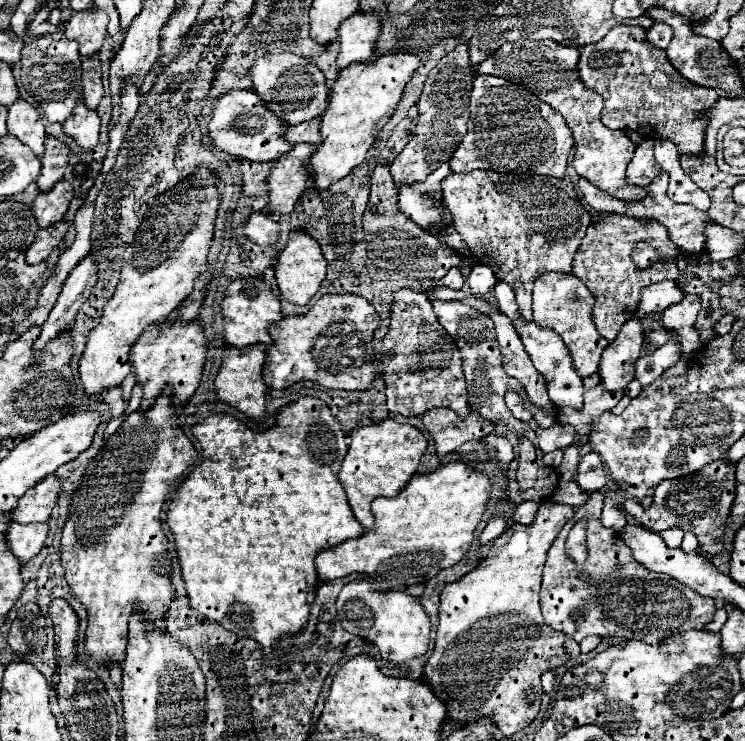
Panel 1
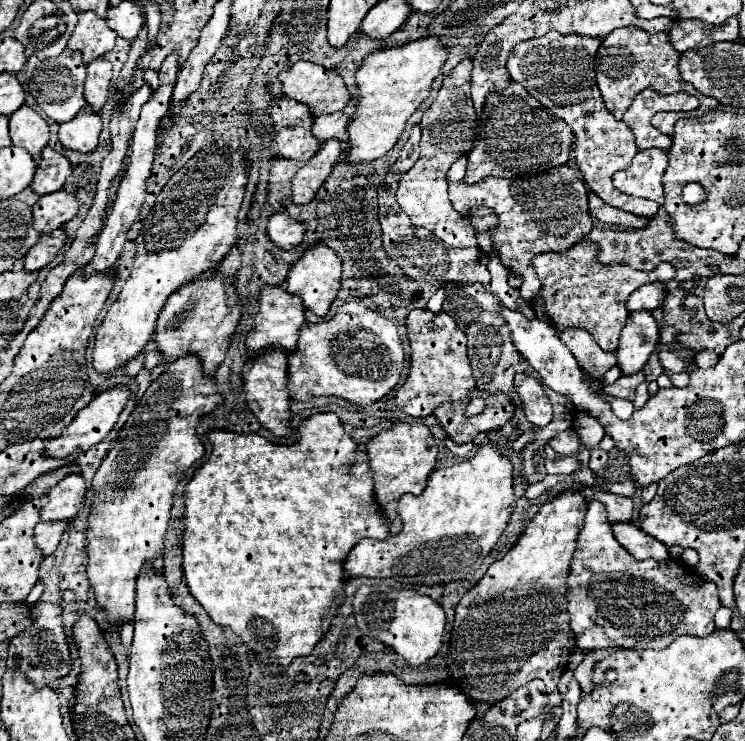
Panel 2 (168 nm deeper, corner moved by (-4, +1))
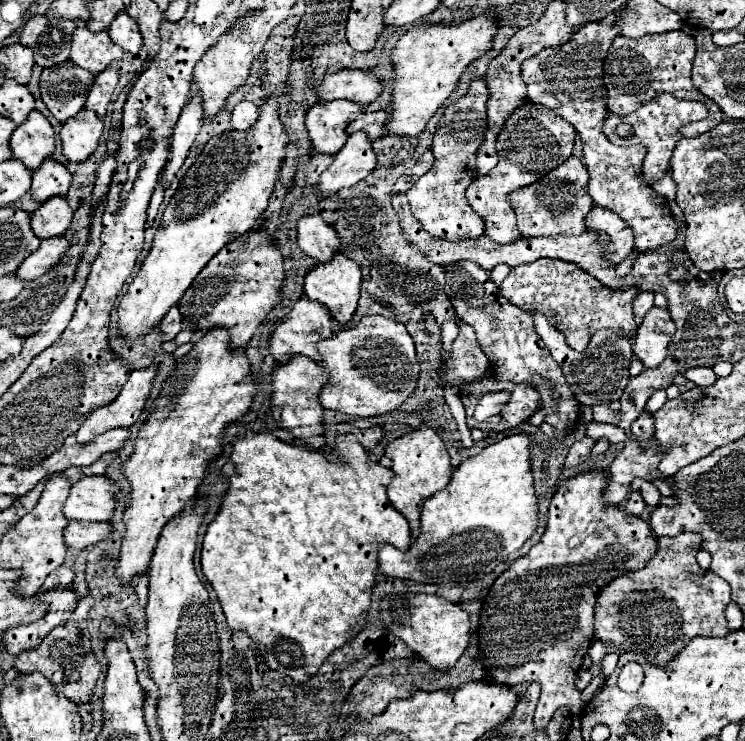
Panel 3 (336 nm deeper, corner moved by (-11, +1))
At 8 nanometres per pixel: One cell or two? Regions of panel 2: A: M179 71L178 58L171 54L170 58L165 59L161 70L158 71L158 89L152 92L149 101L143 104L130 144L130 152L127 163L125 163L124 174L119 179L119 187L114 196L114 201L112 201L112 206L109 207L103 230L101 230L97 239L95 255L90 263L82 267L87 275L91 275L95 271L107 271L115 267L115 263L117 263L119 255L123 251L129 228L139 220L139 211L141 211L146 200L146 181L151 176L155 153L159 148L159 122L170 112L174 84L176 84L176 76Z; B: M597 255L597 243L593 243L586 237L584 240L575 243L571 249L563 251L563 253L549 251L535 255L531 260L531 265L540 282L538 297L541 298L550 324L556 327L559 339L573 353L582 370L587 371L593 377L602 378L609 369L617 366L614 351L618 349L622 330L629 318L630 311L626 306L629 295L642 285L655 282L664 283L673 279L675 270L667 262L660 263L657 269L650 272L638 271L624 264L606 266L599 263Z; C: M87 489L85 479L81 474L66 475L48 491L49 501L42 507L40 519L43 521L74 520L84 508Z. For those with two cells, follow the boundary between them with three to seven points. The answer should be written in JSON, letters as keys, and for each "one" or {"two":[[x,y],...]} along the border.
{"A":"one","B":{"two":[[557,332],[572,327],[583,328],[602,348],[613,352]]},"C":"one"}

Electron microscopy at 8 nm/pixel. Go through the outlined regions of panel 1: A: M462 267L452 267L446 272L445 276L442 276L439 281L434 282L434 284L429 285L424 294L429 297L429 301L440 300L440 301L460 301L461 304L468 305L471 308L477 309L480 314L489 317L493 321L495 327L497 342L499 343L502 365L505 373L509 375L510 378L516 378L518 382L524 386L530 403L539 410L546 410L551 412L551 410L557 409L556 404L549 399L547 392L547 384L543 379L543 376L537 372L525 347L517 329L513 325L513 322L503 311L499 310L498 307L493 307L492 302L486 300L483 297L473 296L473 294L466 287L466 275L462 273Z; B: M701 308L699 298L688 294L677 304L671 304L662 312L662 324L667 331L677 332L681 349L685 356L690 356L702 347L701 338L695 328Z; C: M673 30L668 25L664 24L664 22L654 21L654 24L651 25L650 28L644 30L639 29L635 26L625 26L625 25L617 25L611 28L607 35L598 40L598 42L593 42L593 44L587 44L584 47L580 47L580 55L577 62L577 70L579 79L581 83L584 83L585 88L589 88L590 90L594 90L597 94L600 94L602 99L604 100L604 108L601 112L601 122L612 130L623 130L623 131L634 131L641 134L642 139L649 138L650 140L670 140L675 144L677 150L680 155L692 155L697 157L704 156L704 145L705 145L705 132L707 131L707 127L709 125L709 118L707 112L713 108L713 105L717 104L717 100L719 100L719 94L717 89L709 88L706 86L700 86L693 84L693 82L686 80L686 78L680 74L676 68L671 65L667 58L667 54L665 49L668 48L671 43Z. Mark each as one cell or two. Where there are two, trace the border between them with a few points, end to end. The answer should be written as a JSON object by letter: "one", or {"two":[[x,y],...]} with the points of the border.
{"A":{"two":[[434,284],[453,289],[465,287]]},"B":"one","C":{"two":[[645,30],[643,37],[649,43],[664,50]]}}

